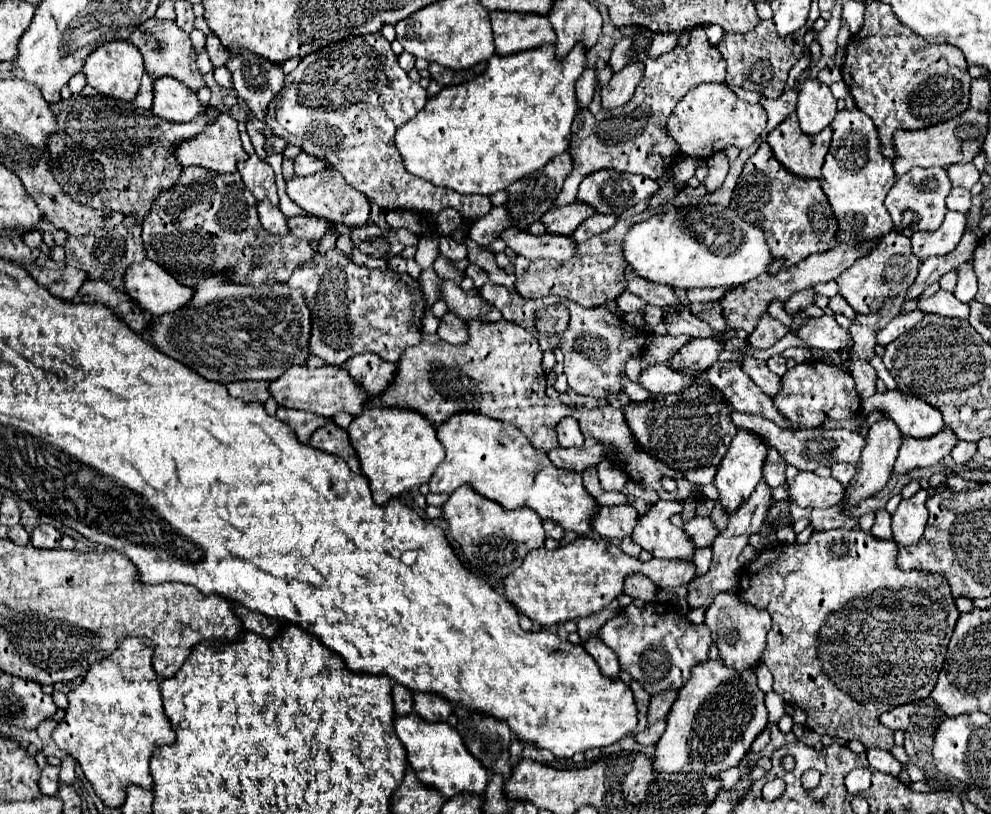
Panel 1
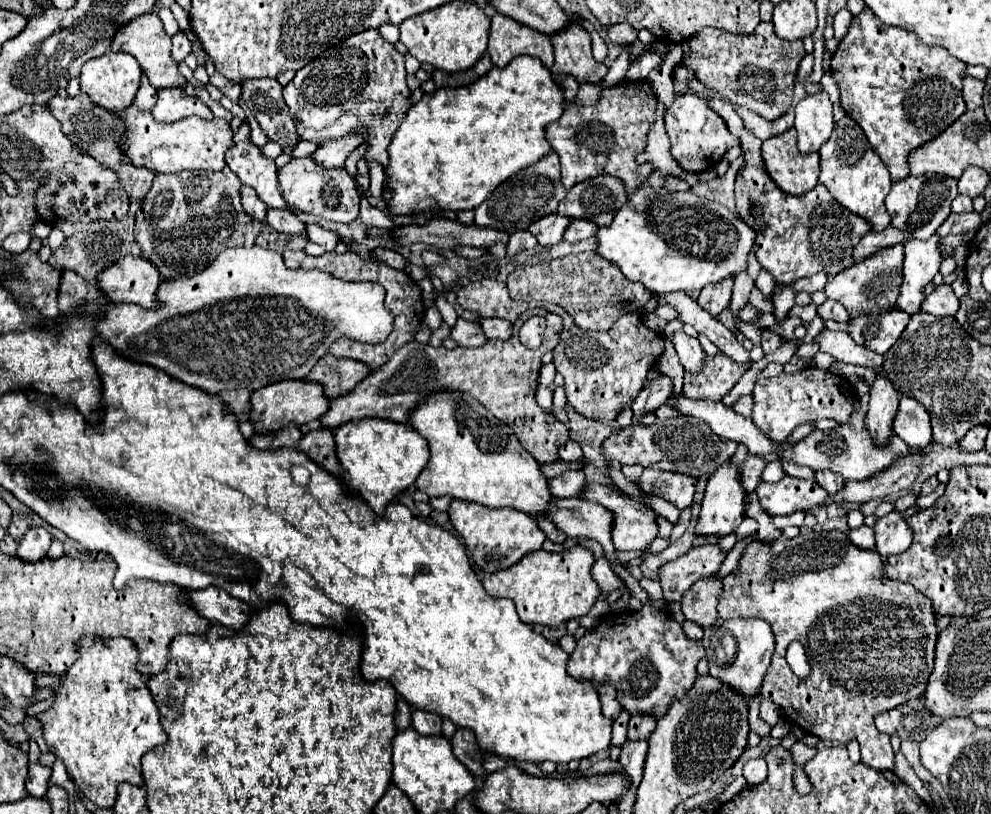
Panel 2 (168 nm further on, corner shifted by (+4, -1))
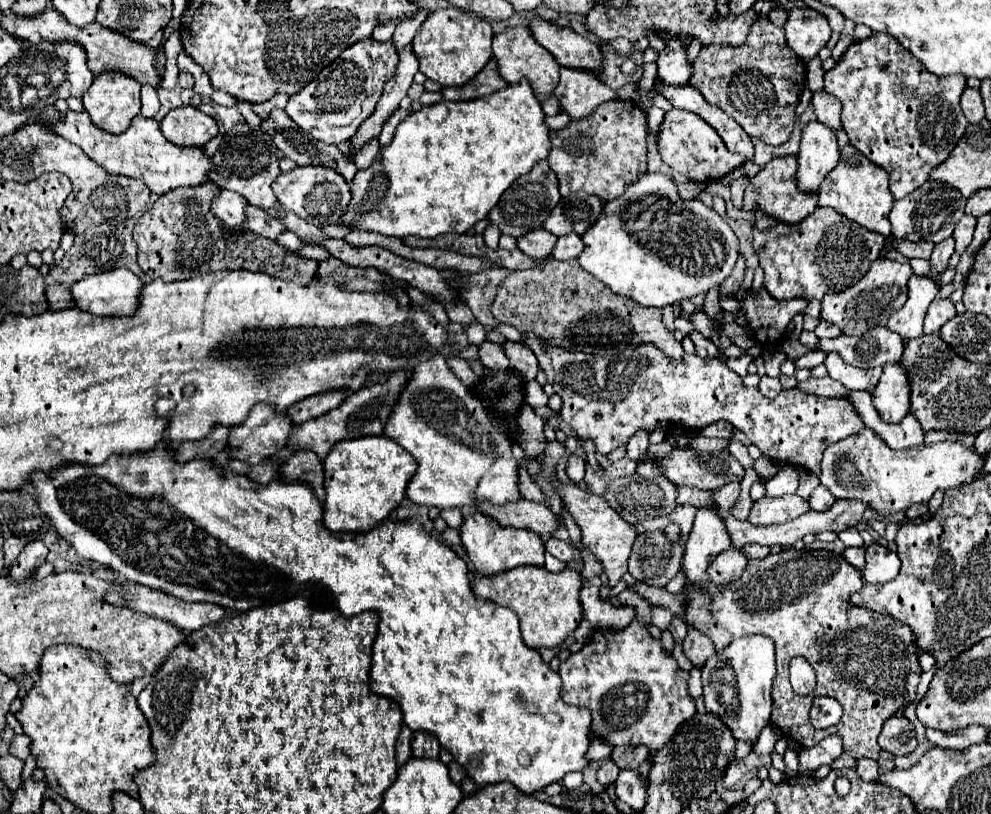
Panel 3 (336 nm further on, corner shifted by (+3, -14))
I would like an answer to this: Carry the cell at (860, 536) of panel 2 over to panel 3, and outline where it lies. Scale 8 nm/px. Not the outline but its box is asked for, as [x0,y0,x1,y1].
[842,548,864,570]

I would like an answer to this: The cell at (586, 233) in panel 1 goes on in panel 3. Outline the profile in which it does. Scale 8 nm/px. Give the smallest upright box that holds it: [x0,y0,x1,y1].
[552,234,584,260]

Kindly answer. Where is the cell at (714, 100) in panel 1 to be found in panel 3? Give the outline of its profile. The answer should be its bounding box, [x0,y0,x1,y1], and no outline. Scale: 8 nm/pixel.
[656,108,746,182]

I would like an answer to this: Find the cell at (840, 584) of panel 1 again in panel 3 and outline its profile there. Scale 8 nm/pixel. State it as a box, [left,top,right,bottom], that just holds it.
[684,508,920,760]

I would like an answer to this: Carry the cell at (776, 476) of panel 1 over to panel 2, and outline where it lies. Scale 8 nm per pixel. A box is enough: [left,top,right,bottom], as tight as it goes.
[741,455,767,493]

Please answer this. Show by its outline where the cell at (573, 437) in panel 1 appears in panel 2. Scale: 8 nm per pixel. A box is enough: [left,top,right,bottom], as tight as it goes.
[559,441,583,461]

